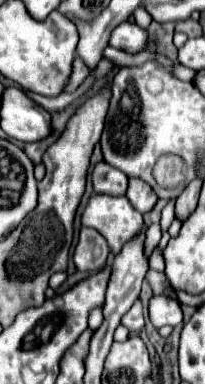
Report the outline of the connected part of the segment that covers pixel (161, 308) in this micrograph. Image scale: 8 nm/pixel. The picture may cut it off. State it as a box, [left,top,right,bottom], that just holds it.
[149,295,183,329]

